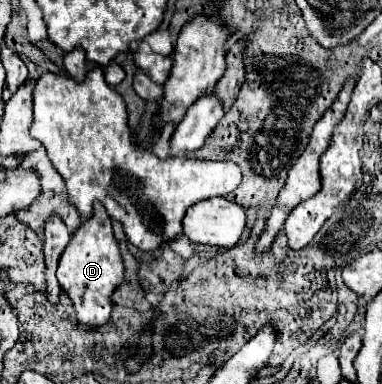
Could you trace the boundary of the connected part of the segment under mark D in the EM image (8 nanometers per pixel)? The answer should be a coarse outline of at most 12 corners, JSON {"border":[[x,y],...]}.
{"border":[[100,201],[60,255],[78,323],[104,325],[124,279]]}

